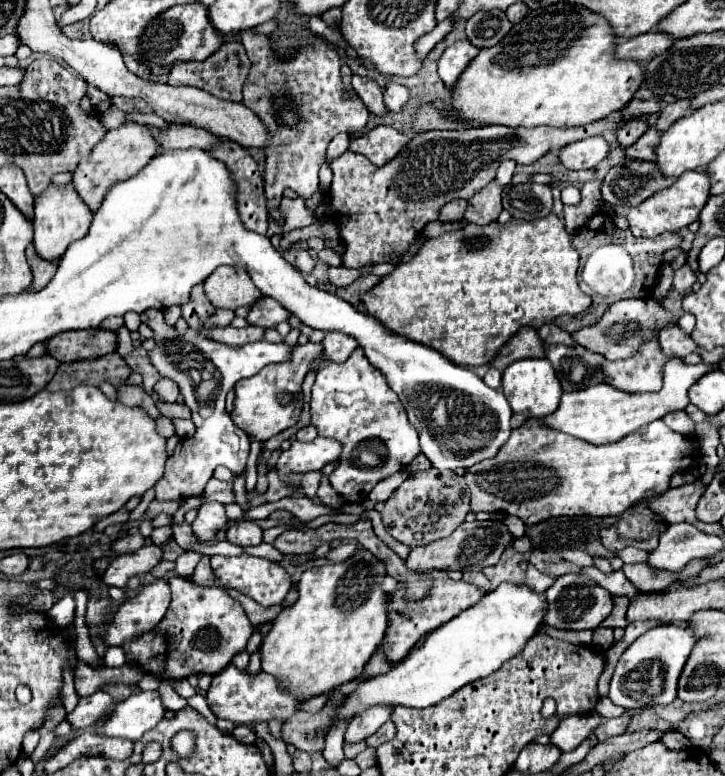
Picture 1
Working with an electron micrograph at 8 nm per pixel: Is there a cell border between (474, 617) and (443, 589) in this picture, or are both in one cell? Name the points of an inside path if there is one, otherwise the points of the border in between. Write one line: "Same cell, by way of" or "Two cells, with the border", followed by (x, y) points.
Two cells, with the border (419, 641), (432, 631), (438, 630), (438, 627), (449, 623), (454, 617), (462, 614), (462, 611), (473, 607), (485, 594)

